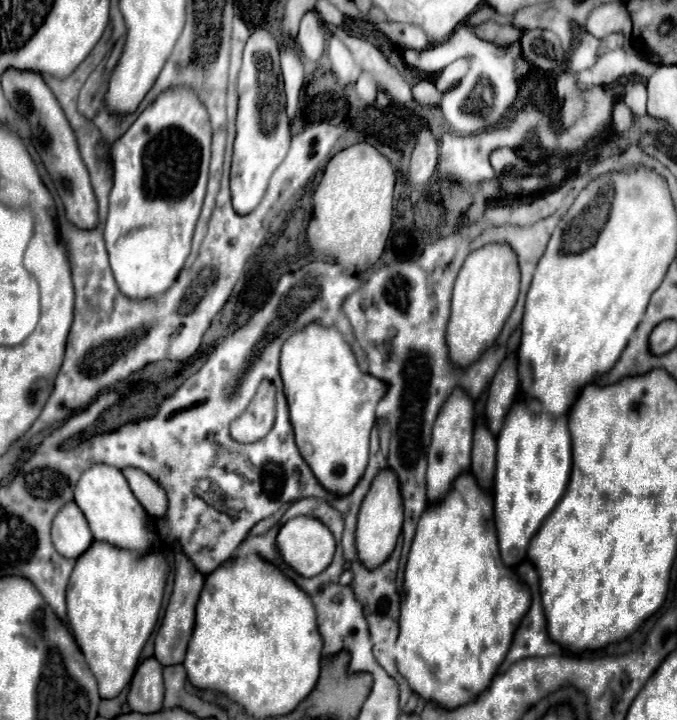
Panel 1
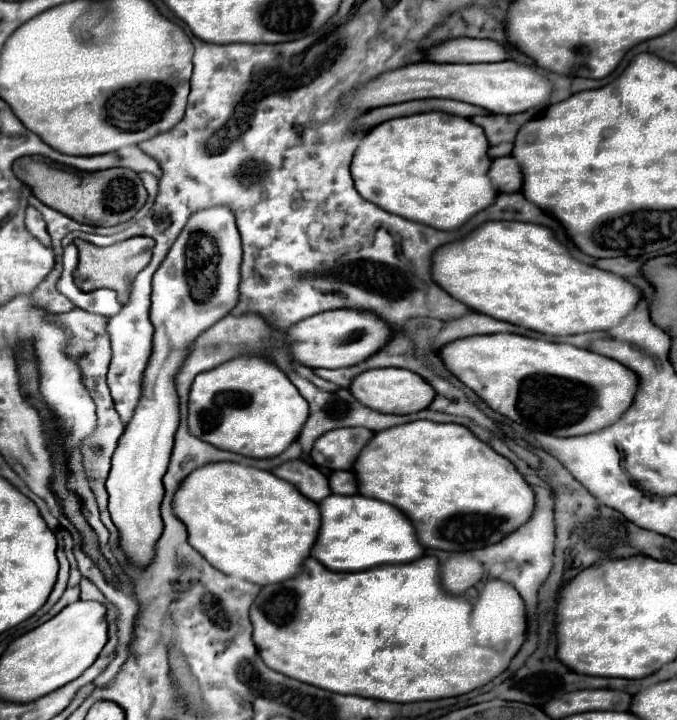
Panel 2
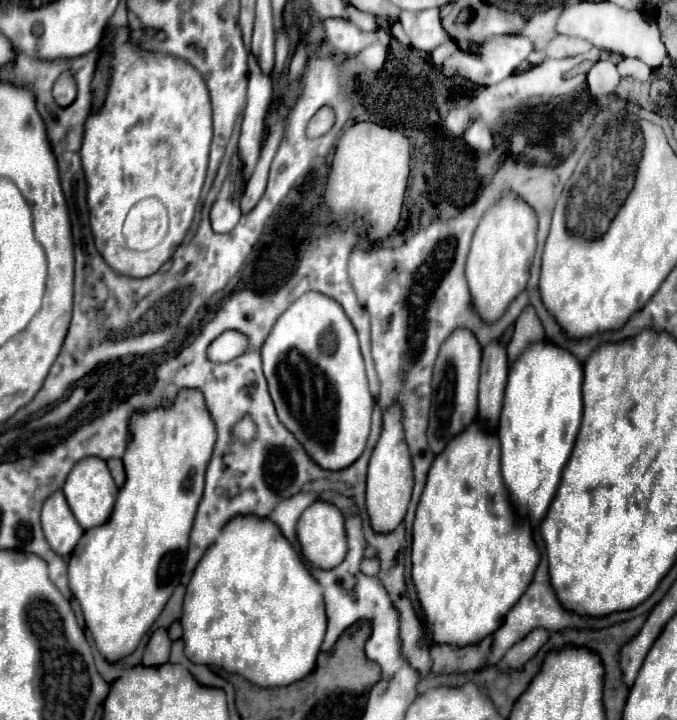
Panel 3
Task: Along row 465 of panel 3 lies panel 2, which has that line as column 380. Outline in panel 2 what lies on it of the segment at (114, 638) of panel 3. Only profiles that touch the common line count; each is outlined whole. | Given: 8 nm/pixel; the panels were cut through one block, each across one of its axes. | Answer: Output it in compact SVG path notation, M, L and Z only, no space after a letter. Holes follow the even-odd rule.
M424 112L404 118L392 118L384 124L374 126L354 154L352 178L358 194L368 202L380 206L382 210L448 232L460 228L474 214L494 202L498 192L488 178L490 164L492 160L488 156L488 140L480 126L452 114Z

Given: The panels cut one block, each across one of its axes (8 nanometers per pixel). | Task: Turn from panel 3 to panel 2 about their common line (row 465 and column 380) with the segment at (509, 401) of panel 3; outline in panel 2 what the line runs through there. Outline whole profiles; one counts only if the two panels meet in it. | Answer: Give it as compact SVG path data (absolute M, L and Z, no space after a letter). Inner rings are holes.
M330 494L320 504L322 524L312 556L334 572L360 572L382 564L408 564L424 556L424 548L414 536L414 526L402 512L382 500Z

